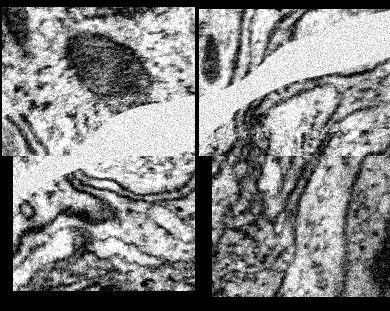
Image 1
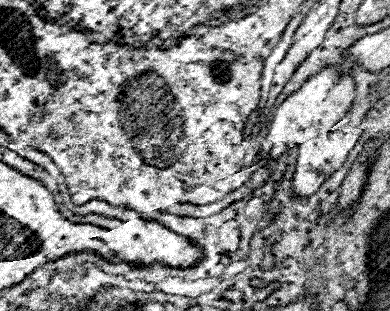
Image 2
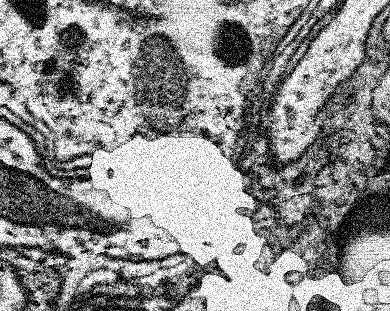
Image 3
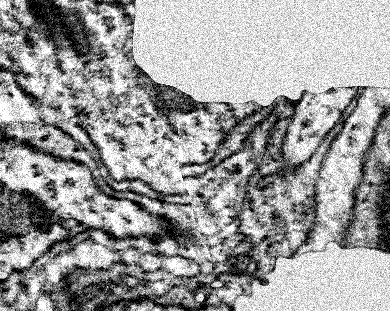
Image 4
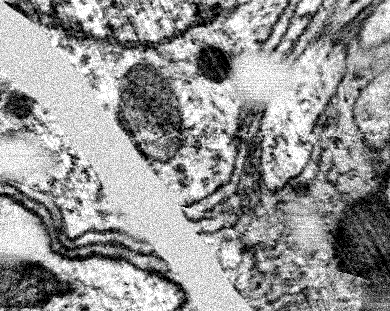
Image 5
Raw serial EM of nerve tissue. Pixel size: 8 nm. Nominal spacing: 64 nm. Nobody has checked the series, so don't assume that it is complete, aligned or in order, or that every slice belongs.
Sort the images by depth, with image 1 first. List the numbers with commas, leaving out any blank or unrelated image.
1, 4, 2, 5, 3

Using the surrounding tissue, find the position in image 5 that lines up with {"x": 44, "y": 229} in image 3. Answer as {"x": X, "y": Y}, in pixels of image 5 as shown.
{"x": 51, "y": 310}

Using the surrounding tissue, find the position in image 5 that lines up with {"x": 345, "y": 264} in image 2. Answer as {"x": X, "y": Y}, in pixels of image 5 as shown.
{"x": 322, "y": 259}

